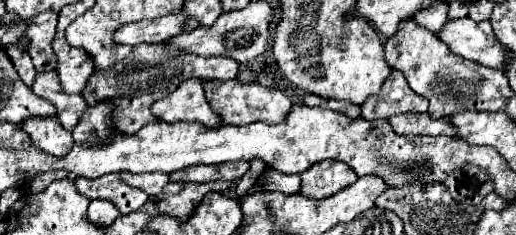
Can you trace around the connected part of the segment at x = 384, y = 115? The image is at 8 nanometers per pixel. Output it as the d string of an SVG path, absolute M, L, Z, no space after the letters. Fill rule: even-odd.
M392 69L390 77L382 85L382 91L366 99L366 103L362 103L360 109L362 117L372 121L372 119L388 119L398 113L426 113L428 103L416 91L410 89L400 71Z

